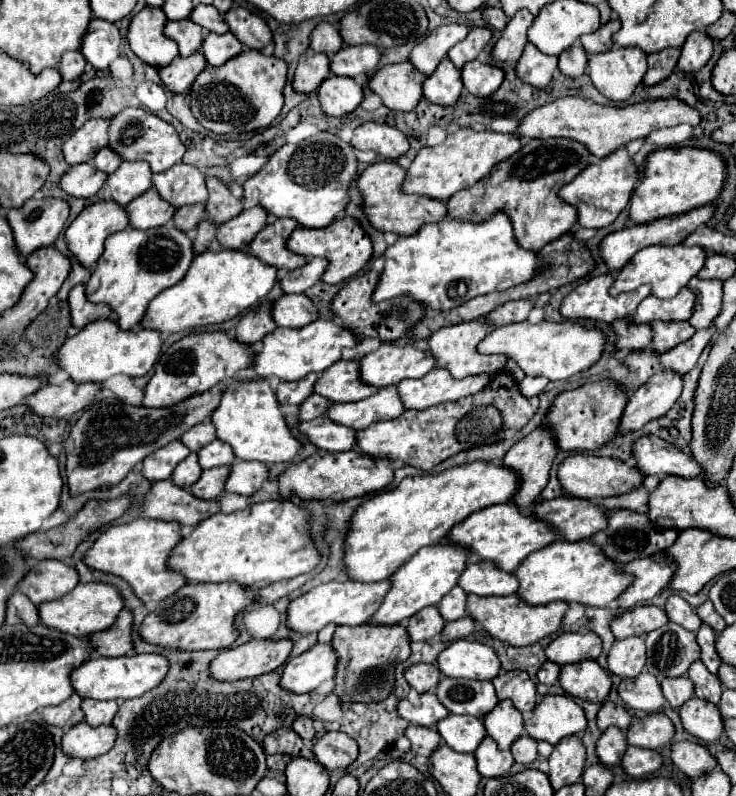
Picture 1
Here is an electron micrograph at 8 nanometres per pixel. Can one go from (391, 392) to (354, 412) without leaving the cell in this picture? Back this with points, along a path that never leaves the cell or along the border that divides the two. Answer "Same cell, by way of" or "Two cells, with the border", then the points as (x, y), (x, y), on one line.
Same cell, by way of (359, 410)

